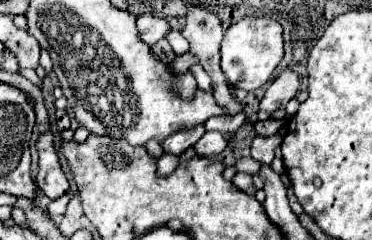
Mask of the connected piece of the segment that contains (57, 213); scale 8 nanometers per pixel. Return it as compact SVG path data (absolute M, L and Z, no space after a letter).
M60 197L60 199L50 199L46 209L48 213L54 217L54 219L60 219L64 215L64 209L66 209L66 203L68 203L70 197Z

